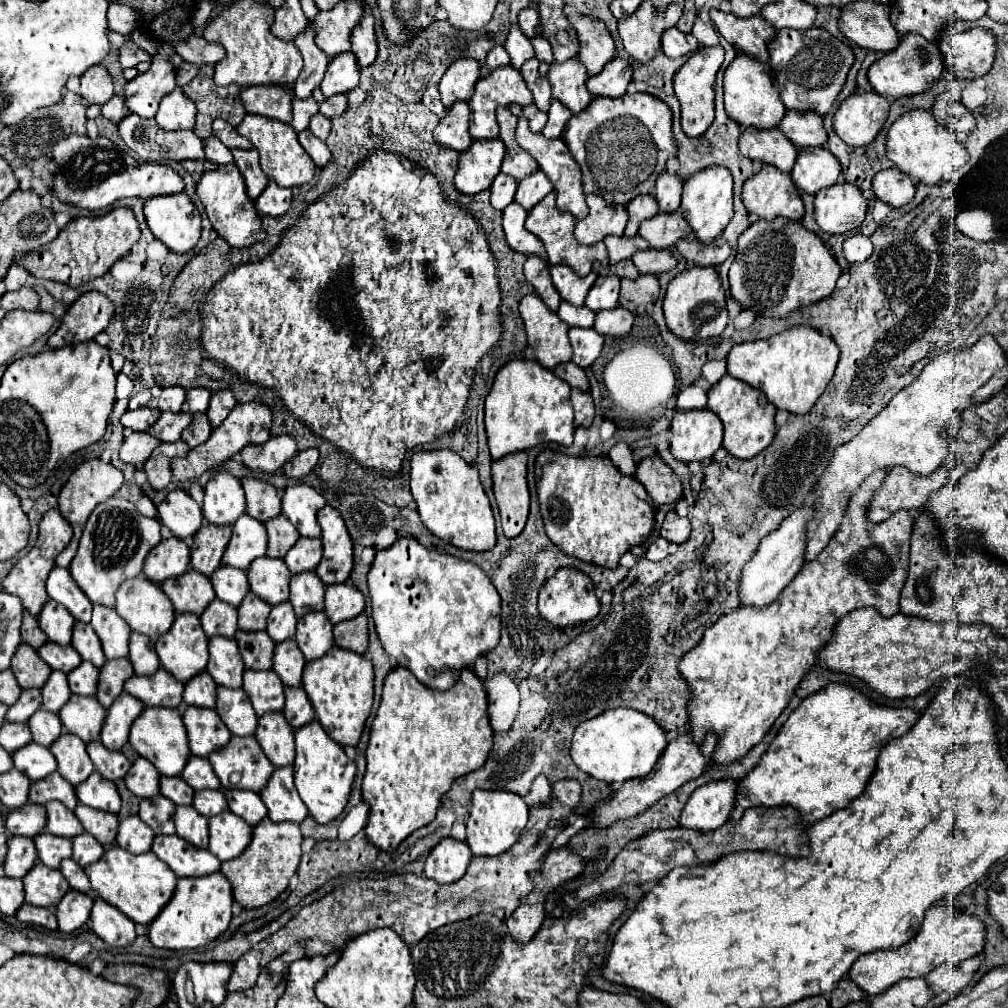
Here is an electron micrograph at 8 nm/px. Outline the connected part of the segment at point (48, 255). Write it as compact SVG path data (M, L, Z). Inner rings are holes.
M117 207L101 217L79 217L69 221L67 227L59 231L57 239L43 247L43 251L31 255L17 255L15 263L25 267L37 279L49 279L67 283L69 287L79 287L95 277L105 275L115 261L131 251L139 237L141 231L133 211L127 207Z

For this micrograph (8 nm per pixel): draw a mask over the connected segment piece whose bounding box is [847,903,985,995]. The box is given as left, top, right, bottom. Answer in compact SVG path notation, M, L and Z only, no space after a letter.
M945 903L933 905L925 911L925 919L911 941L901 945L899 949L873 951L859 957L847 975L867 995L879 995L897 981L911 977L925 977L929 971L933 971L943 963L959 965L961 961L979 955L983 951L983 945L985 945L985 925L975 915L959 913Z

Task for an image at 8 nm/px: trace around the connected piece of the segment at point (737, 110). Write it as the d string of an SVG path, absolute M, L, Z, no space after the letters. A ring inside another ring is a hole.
M737 55L723 75L725 93L725 113L729 119L737 121L741 127L773 129L785 115L785 105L779 97L779 89L771 77L769 63L759 63L749 55Z

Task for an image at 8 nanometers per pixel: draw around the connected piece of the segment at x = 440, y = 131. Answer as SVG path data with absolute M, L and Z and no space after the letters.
M457 101L447 115L439 121L435 135L435 141L447 149L453 151L467 151L467 147L471 147L473 139L469 135L469 105L465 101Z

